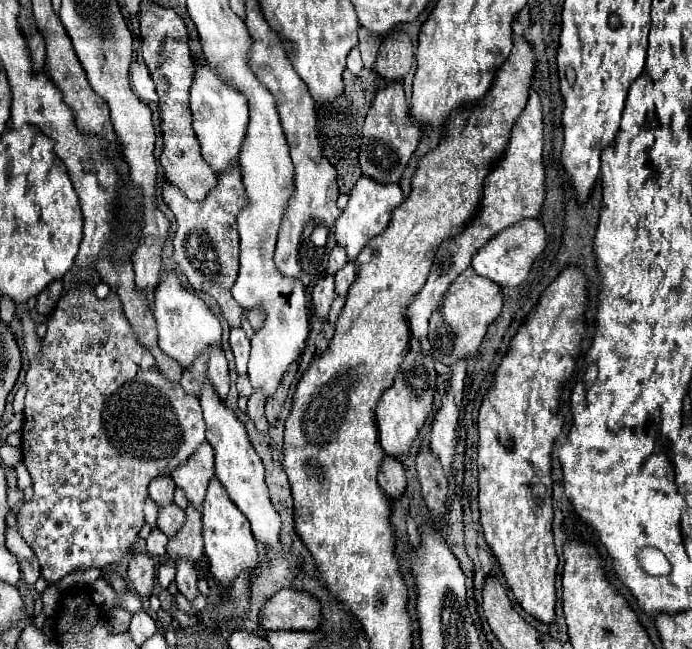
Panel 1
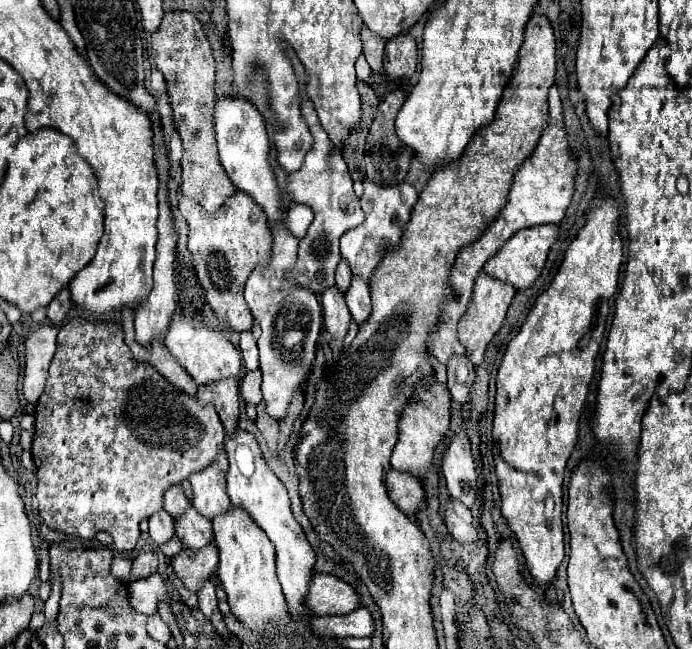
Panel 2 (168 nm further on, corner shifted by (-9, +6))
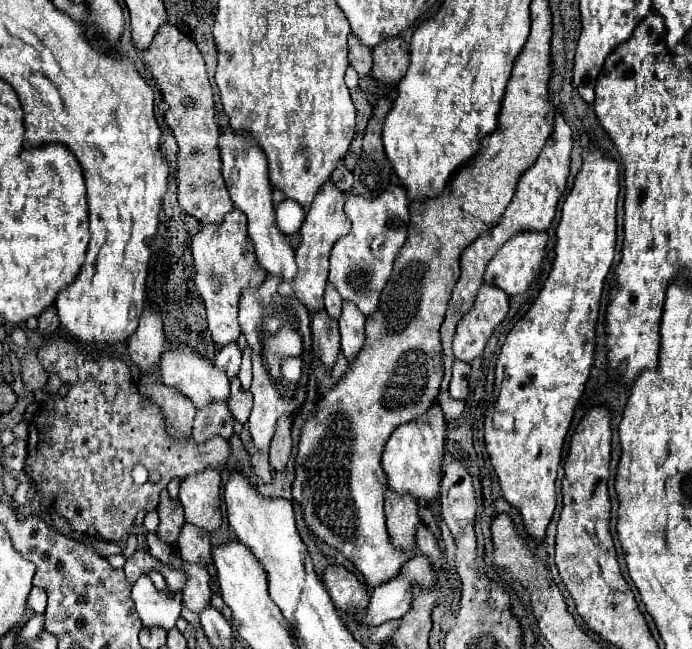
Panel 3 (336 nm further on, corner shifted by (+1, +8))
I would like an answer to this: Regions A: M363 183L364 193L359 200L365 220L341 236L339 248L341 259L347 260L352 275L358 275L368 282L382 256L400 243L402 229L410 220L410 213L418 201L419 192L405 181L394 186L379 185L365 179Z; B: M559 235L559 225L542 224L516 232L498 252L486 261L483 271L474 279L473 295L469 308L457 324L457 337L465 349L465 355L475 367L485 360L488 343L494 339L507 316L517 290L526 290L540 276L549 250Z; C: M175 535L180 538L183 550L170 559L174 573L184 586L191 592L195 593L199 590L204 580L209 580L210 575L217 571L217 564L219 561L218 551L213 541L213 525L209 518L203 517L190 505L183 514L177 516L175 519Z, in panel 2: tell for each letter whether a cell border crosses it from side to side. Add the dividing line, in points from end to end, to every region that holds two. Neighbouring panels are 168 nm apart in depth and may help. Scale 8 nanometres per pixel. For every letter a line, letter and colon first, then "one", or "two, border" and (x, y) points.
A: one
B: two, border (482, 271), (509, 283), (516, 290)
C: two, border (212, 541), (201, 548), (183, 547)

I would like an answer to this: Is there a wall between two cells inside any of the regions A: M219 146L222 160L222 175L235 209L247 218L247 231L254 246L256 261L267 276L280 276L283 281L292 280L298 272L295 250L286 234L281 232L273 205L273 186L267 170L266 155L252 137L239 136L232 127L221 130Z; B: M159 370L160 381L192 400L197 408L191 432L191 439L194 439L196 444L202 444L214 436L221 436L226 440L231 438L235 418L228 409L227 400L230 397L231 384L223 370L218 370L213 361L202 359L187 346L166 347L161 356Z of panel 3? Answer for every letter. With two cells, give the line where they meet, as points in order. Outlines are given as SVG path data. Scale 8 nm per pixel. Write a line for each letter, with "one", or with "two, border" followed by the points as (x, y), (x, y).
A: one
B: two, border (226, 402), (213, 401), (197, 409)

